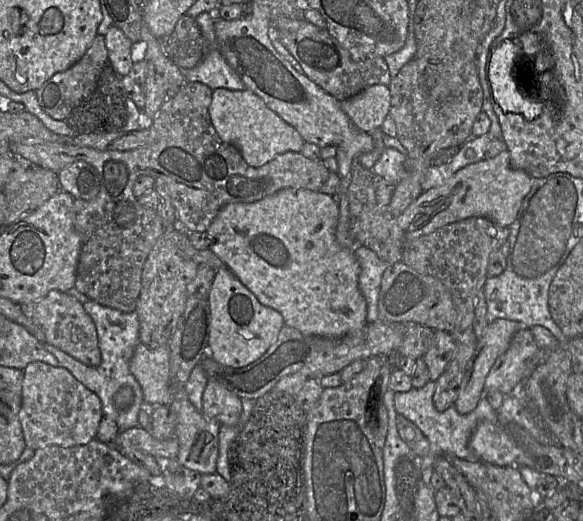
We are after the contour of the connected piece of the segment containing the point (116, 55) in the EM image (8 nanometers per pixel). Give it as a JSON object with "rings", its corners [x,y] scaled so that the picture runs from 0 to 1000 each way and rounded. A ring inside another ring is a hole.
{"rings":[[[189,50],[180,65],[180,84],[185,98],[185,121],[208,146],[216,146],[226,127],[226,79],[201,52]]]}

